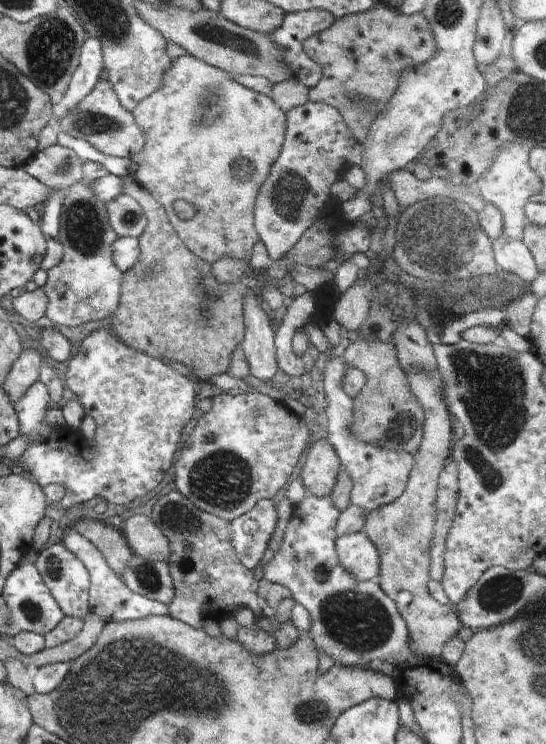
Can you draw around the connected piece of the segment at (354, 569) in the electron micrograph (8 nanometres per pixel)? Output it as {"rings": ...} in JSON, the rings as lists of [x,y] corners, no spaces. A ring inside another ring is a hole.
{"rings":[[[364,530],[340,535],[335,543],[339,563],[355,579],[379,582],[380,555]]]}

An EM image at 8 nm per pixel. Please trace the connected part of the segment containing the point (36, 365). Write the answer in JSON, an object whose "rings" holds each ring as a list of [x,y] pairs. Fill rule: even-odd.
{"rings":[[[38,346],[21,352],[1,384],[12,406],[26,394],[26,391],[29,391],[30,387],[33,387],[34,383],[40,380],[43,363],[44,354]]]}

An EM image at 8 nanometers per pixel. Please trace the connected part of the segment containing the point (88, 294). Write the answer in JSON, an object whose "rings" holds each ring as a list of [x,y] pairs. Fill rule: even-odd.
{"rings":[[[98,162],[84,163],[83,172],[85,180],[73,184],[62,203],[58,235],[63,246],[62,260],[47,270],[48,279],[42,287],[49,300],[45,316],[62,326],[102,320],[115,312],[121,298],[123,272],[114,264],[111,251],[118,236],[109,223],[105,204],[95,197],[91,188],[94,179],[110,173]]]}

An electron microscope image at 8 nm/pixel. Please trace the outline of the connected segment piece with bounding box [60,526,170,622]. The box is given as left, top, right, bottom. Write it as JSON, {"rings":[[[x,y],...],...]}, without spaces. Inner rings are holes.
{"rings":[[[74,526],[66,528],[60,539],[65,544],[65,547],[70,552],[75,553],[81,559],[82,564],[85,564],[91,582],[89,588],[90,611],[101,616],[105,622],[129,621],[141,619],[148,615],[170,615],[168,605],[146,598],[130,590],[123,581],[123,578],[116,575],[108,566],[104,555],[96,548],[96,545],[86,540],[86,537],[83,537],[81,533],[76,531]]]}

